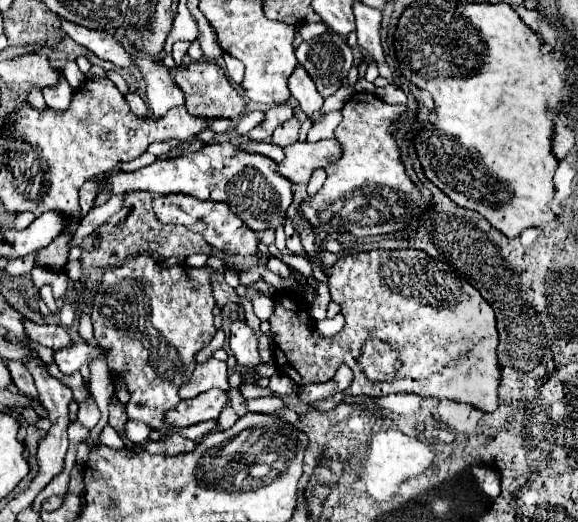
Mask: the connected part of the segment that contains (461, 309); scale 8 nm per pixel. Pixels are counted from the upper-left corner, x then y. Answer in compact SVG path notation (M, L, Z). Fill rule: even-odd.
M375 249L375 251L361 251L355 255L345 255L341 257L329 275L329 289L331 289L331 299L335 303L339 303L343 307L345 313L345 327L333 335L333 337L321 337L319 333L315 333L315 321L309 315L309 311L305 309L305 299L301 293L297 291L281 291L275 295L275 313L271 315L269 323L271 323L271 331L275 333L275 343L279 347L277 353L277 369L281 373L285 373L287 377L291 377L297 385L307 385L307 383L325 383L329 381L335 371L339 369L339 365L349 365L355 379L351 383L351 387L345 391L345 395L369 395L369 397L383 397L383 395L391 395L391 393L415 393L421 397L437 397L437 399L451 399L451 401L459 401L459 403L469 403L481 411L495 411L499 405L499 383L501 383L501 365L499 365L499 355L497 355L497 345L499 345L499 333L497 333L497 321L495 321L495 311L493 307L481 297L481 293L463 277L459 277L453 269L449 269L449 265L445 261L437 261L433 257L429 257L423 251L417 249L405 249L405 251L383 251L383 249ZM365 337L381 337L381 341L389 341L389 345L393 345L393 349L397 349L397 357L401 357L401 369L397 369L397 373L393 373L393 377L389 377L389 381L369 381L369 377L365 377L365 373L361 373L361 367L357 365L357 355L361 355L361 345L365 345Z

